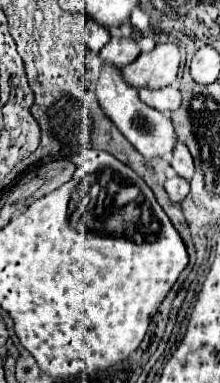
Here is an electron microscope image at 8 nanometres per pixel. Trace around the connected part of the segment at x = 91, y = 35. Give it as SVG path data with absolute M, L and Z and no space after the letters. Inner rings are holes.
M88 18L88 22L86 22L86 44L88 44L88 48L90 48L94 54L98 54L100 48L102 48L108 40L110 40L108 30L102 28L100 24L96 24L92 18Z

